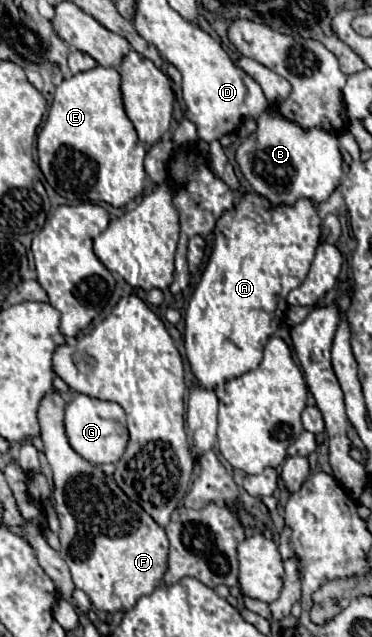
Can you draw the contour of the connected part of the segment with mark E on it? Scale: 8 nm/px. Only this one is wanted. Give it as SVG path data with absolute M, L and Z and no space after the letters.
M97 66L93 70L87 70L63 80L55 90L55 98L53 98L47 122L43 124L37 136L37 152L39 152L39 168L45 180L51 184L51 188L59 196L67 198L69 202L101 202L103 200L119 208L143 192L145 146L137 144L139 138L131 120L125 114L119 86L121 86L121 76L115 68Z

